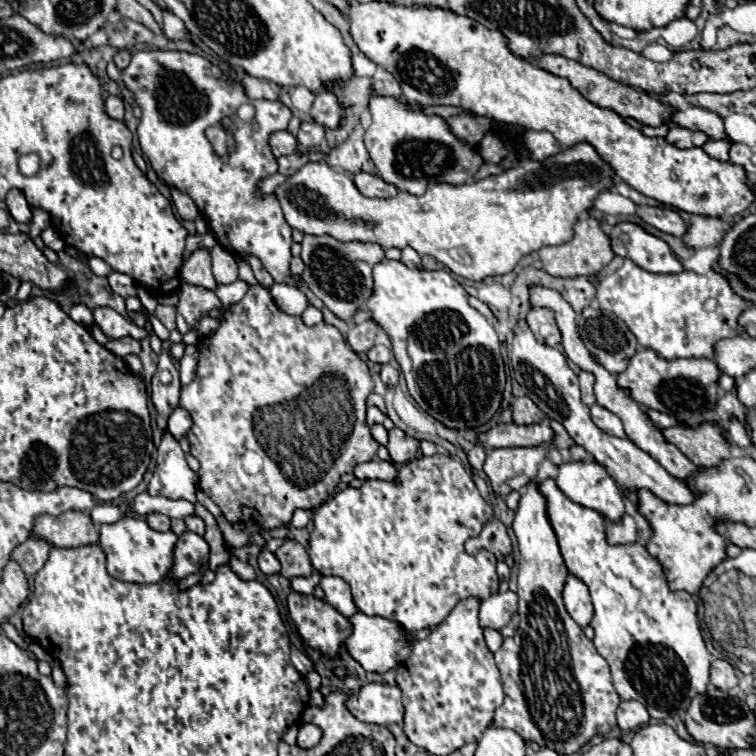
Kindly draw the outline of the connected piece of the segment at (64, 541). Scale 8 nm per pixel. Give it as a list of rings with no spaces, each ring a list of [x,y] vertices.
[[[78,510],[64,512],[60,516],[42,516],[42,520],[34,526],[34,536],[44,538],[58,548],[96,544],[100,540],[90,514]]]

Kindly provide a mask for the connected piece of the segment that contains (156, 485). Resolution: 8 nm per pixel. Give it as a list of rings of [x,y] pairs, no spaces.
[[[168,430],[162,432],[158,464],[150,480],[148,492],[170,498],[196,500],[196,472],[188,466],[178,440]]]

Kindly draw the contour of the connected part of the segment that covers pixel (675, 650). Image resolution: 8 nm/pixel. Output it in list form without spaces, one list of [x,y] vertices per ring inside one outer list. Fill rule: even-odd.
[[[552,478],[538,484],[540,494],[546,498],[546,514],[554,534],[558,538],[560,552],[564,552],[564,562],[570,574],[580,578],[588,588],[594,604],[594,646],[606,658],[612,670],[612,680],[616,692],[622,700],[638,700],[646,706],[648,714],[656,720],[666,720],[672,714],[680,718],[696,694],[706,692],[710,680],[710,660],[712,654],[706,650],[700,626],[698,626],[698,606],[688,592],[678,592],[668,586],[662,564],[638,543],[610,545],[604,534],[604,518],[592,508],[572,502]]]

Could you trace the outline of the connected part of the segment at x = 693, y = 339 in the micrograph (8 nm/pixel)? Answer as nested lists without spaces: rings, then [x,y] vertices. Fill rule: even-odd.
[[[624,260],[622,268],[598,282],[596,300],[602,310],[614,312],[626,322],[640,346],[656,350],[664,360],[712,358],[712,348],[718,340],[744,334],[738,326],[738,316],[746,308],[746,302],[736,296],[728,280],[714,270],[704,276],[690,270],[680,274],[650,274],[632,260]],[[710,300],[716,302],[708,308],[706,304]]]

